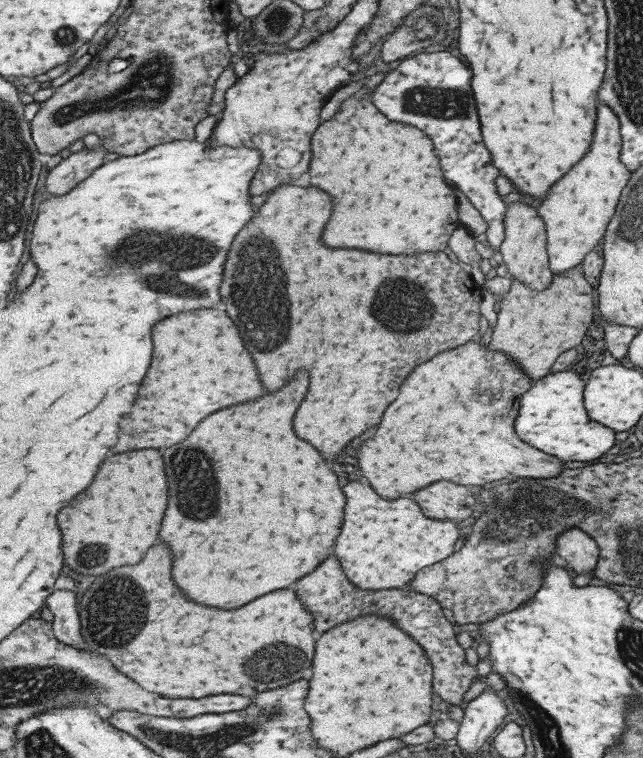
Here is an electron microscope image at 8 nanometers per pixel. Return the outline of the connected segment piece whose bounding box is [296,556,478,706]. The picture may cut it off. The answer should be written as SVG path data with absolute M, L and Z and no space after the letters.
M331 556L323 566L319 566L319 570L315 570L315 574L307 574L307 578L303 578L303 582L297 582L297 586L299 590L296 593L306 609L315 613L315 630L319 634L363 615L383 615L393 622L399 622L399 626L403 626L411 638L419 638L423 644L423 650L433 668L432 691L448 705L463 706L462 694L478 677L475 675L475 666L465 661L465 650L455 641L456 634L436 600L404 589L370 590L368 593L359 590L359 586L355 586L346 575L337 556Z

